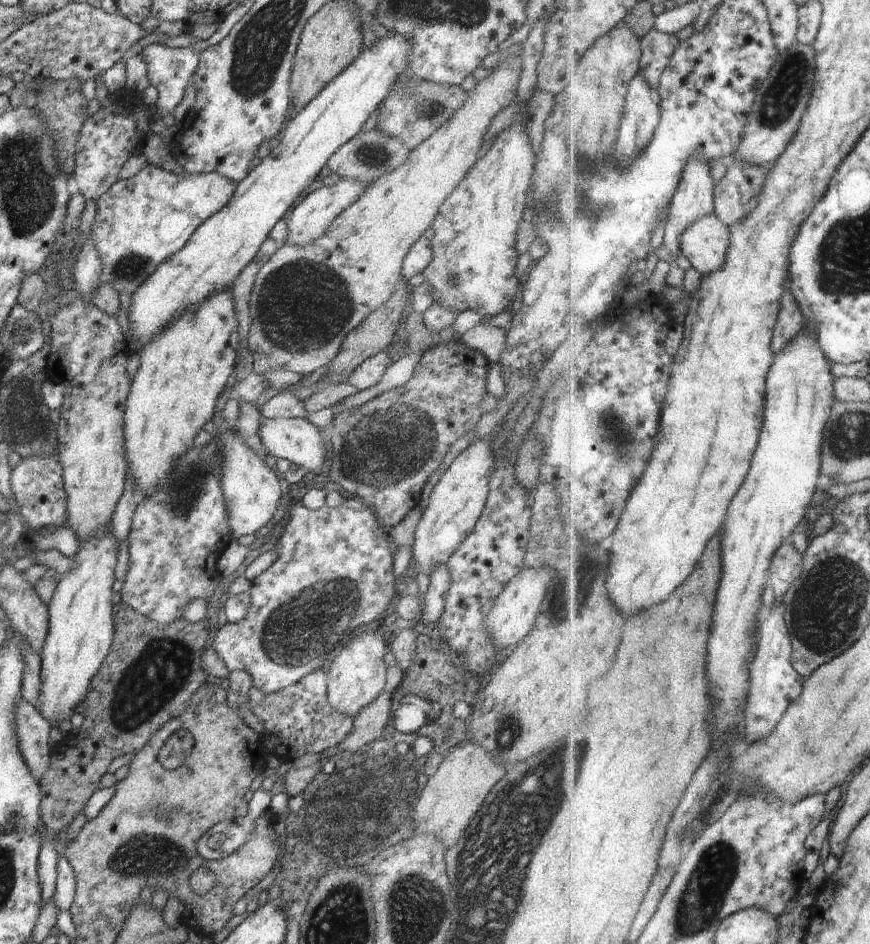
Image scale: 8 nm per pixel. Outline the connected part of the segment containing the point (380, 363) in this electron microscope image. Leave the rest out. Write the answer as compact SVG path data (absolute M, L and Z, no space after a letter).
M380 351L363 362L348 378L348 384L356 386L358 390L372 388L383 379L384 373L394 360L395 354Z

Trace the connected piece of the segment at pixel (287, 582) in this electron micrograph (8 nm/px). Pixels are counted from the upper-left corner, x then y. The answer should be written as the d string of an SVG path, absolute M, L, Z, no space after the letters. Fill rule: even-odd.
M347 495L344 502L336 507L323 507L313 510L308 509L302 502L294 505L291 509L290 520L285 526L282 536L279 538L278 544L273 549L277 549L278 558L276 561L266 569L259 577L251 580L251 605L248 609L247 615L235 623L226 623L217 630L216 636L213 640L213 649L222 658L225 665L230 672L232 671L246 671L252 679L253 686L259 688L262 692L273 693L277 690L286 688L288 685L299 681L308 673L314 672L321 668L326 654L330 652L340 640L348 639L350 632L358 632L370 622L376 621L376 618L383 612L388 612L388 604L396 593L394 585L396 579L394 577L394 549L392 542L388 538L382 526L380 526L378 518L361 499L354 496Z

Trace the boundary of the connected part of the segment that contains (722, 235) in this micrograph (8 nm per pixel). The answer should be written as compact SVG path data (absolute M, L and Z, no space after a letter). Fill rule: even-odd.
M716 212L709 214L684 233L683 254L703 275L719 271L731 250L731 229Z

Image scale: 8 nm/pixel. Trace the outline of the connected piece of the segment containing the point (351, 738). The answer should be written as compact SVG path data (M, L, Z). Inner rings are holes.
M382 691L373 701L361 708L353 720L353 729L341 742L344 752L353 753L360 747L368 747L374 740L379 740L389 730L391 694Z

